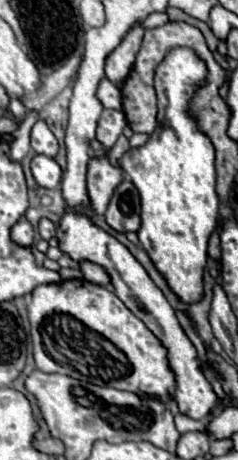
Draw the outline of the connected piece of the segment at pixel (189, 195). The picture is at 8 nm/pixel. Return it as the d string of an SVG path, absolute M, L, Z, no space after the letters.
M174 48L170 50L170 54L164 58L164 62L158 66L156 70L156 80L154 80L154 86L156 86L156 94L158 94L158 128L156 132L148 138L148 142L142 146L142 148L132 148L130 154L124 154L122 160L120 160L120 168L124 170L126 176L130 176L130 180L134 182L134 186L138 188L140 192L140 204L142 204L142 224L140 224L140 230L138 230L138 238L140 238L140 244L142 248L146 250L146 254L150 256L152 264L156 266L156 270L164 276L164 280L168 282L170 290L186 304L194 304L194 302L200 302L202 296L204 296L204 266L206 266L206 260L208 260L208 240L212 236L212 232L216 230L218 226L218 208L220 208L220 202L218 202L218 196L216 196L216 172L214 172L214 148L212 148L212 142L202 134L198 132L198 128L194 126L194 120L186 116L186 102L190 100L192 92L196 86L200 86L204 82L204 76L206 76L206 66L204 62L190 50L190 48Z

